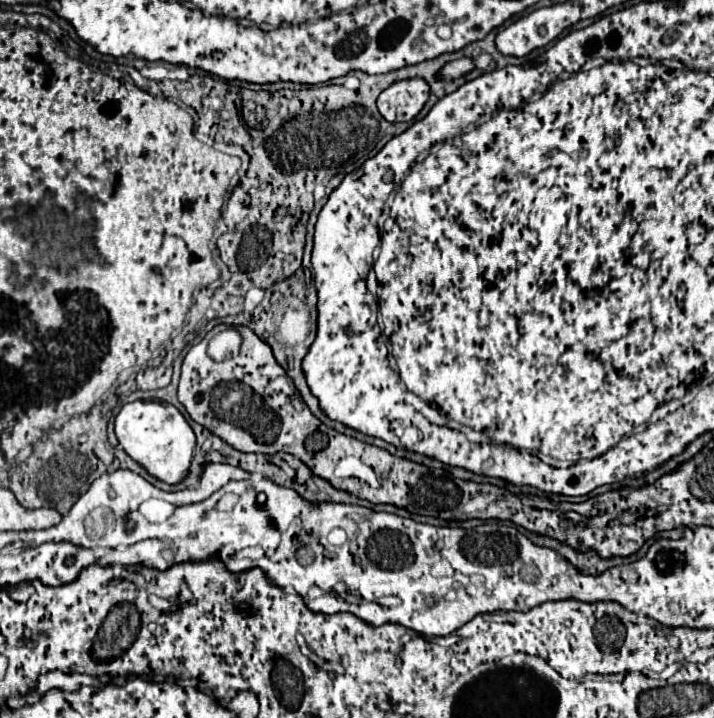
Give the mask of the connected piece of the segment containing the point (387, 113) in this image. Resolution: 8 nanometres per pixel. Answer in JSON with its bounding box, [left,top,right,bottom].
[378,79,430,123]

